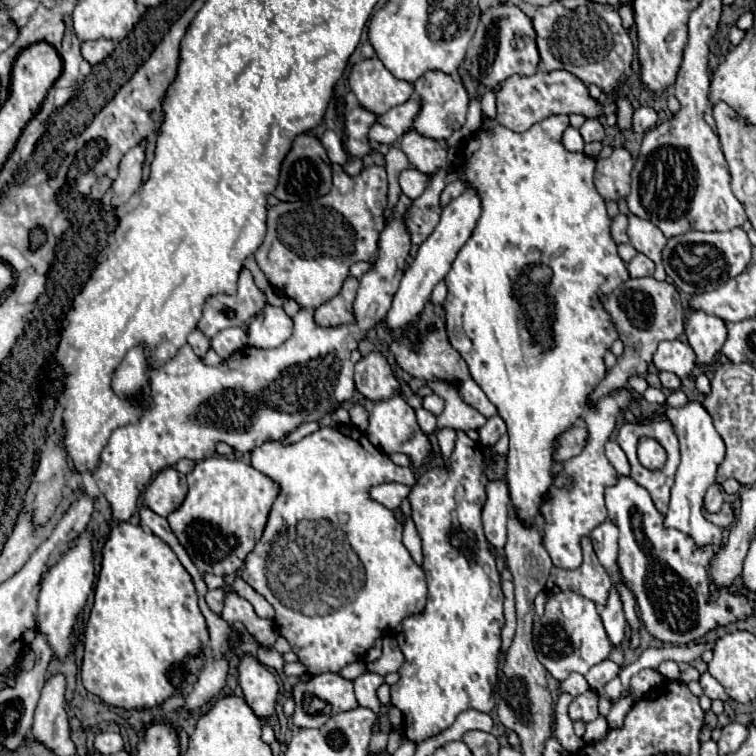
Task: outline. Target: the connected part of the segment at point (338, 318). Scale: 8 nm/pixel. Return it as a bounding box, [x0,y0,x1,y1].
[316,277,358,327]

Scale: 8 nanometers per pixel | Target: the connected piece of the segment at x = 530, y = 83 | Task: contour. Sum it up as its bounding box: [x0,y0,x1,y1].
[496,71,612,133]

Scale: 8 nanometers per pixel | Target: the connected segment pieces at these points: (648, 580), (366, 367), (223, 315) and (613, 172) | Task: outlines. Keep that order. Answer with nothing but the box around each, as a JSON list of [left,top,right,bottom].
[[606,477,754,645],[354,351,398,401],[198,267,266,337],[594,147,634,201]]

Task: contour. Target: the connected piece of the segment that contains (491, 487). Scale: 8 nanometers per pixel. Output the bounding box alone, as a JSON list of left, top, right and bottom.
[482,481,510,549]

